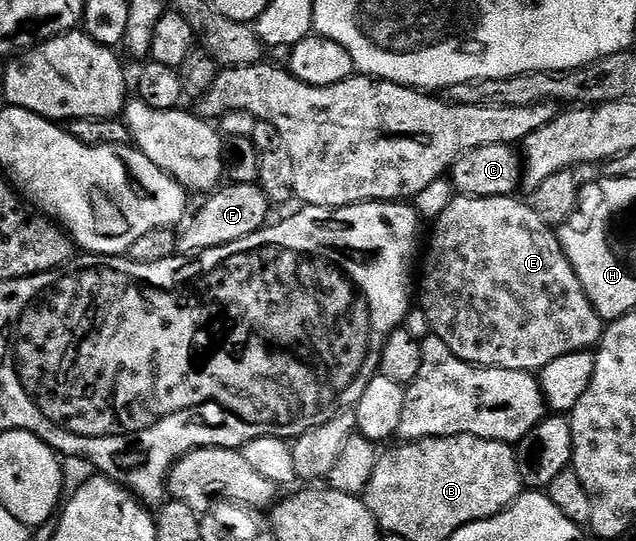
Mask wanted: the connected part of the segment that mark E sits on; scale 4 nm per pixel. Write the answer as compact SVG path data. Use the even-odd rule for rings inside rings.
M455 195L452 202L448 202L448 206L443 212L439 212L433 221L434 233L430 236L430 249L426 252L426 261L422 264L422 301L420 307L422 313L428 318L430 330L433 335L440 338L440 342L444 342L444 346L448 346L448 350L452 350L452 354L456 354L456 358L460 358L469 364L475 364L481 368L503 368L504 370L520 370L521 372L539 373L544 366L548 366L548 362L552 362L555 358L560 358L560 354L568 354L569 352L585 352L593 349L598 341L602 339L604 331L604 321L598 317L598 311L592 306L592 302L588 298L588 294L584 294L584 288L580 286L580 280L576 278L576 270L572 270L572 266L568 262L568 258L564 254L562 247L558 242L557 231L551 225L544 222L544 218L540 218L540 214L536 214L536 210L526 201L518 200L514 196L497 196L496 198L476 198L475 196Z

